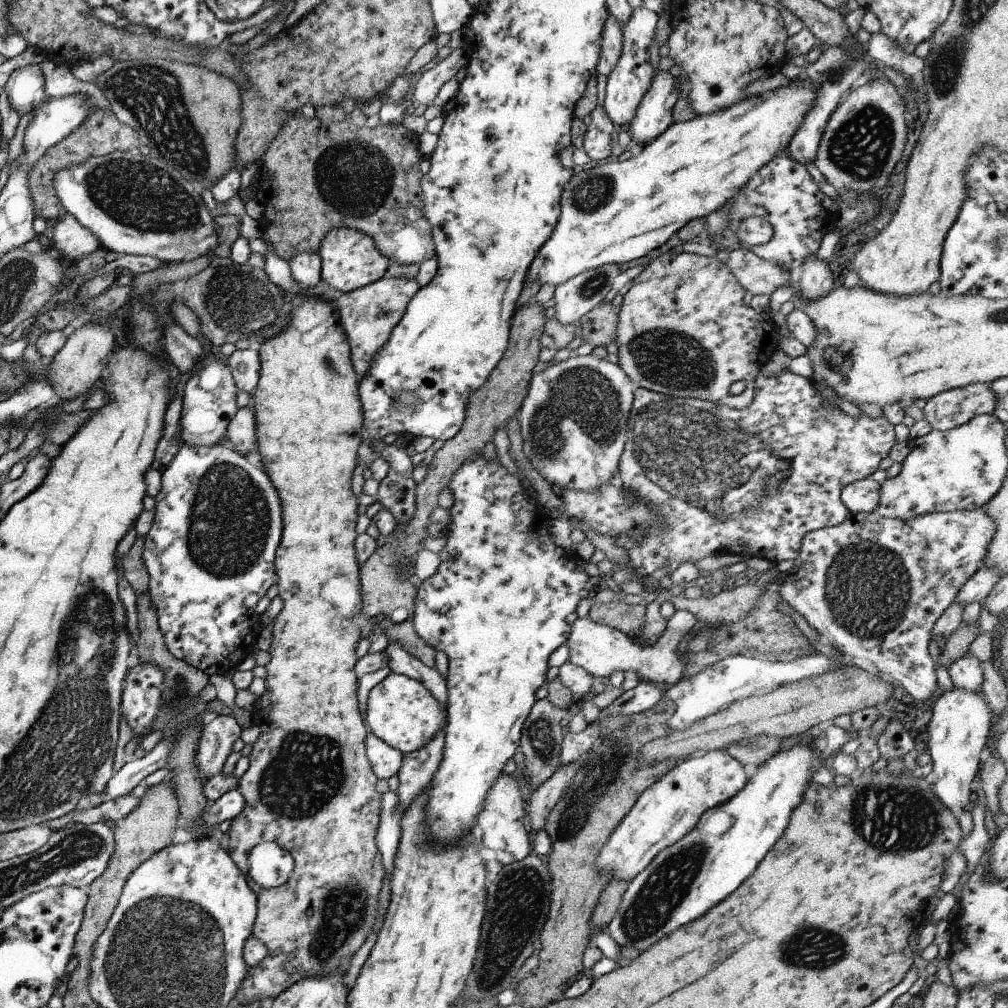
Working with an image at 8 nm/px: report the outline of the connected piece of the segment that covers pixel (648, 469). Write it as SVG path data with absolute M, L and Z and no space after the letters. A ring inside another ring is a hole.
M788 368L782 369L775 375L765 375L759 372L754 379L752 402L743 409L731 409L710 401L700 399L685 399L669 397L660 393L653 393L648 389L636 387L633 394L631 409L627 420L626 442L623 453L618 461L618 484L630 496L637 497L638 501L645 499L658 509L658 517L662 519L662 528L650 531L643 539L631 539L622 535L615 540L615 544L627 550L631 568L635 569L638 579L650 575L654 570L663 568L667 573L673 573L681 564L698 561L705 556L717 554L735 554L742 558L755 557L777 564L782 560L797 558L800 541L805 534L824 528L833 527L844 522L849 512L839 499L841 490L852 481L865 479L877 469L881 460L887 457L889 449L896 441L895 427L887 423L884 417L868 418L864 413L851 418L843 413L837 406L826 403L815 390L813 382L791 373Z

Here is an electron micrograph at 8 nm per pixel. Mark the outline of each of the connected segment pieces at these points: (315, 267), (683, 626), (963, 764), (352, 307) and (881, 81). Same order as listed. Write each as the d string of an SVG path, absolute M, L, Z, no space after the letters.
M295 252L286 261L290 276L303 289L311 289L320 282L320 262L317 253Z
M677 610L655 644L643 646L608 625L598 624L587 617L577 618L572 623L565 642L568 647L568 662L583 668L587 674L599 679L609 676L612 671L623 673L632 670L637 672L640 680L649 681L656 686L673 685L684 676L686 668L676 646L695 623L696 620L689 612Z
M952 688L934 701L931 719L925 729L929 734L927 752L931 760L931 791L934 798L949 811L964 807L971 795L971 781L980 768L979 754L983 750L990 728L990 711L981 692Z
M383 276L372 284L343 293L337 298L334 305L348 340L351 365L357 376L362 377L366 373L375 352L385 345L393 326L400 322L406 305L418 288L413 279Z
M873 77L855 88L847 100L833 110L819 140L813 163L835 191L880 192L889 185L892 170L906 142L908 129L903 113L907 104L905 95L887 78Z

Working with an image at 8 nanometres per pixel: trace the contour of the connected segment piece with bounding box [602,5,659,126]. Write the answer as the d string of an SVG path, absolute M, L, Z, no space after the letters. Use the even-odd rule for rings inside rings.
M640 5L638 8L632 9L630 18L620 30L622 33L622 52L614 68L607 76L605 100L602 106L607 117L618 126L621 124L628 125L630 119L633 118L637 104L649 89L652 69L649 64L648 47L653 38L658 17L658 13L653 13Z

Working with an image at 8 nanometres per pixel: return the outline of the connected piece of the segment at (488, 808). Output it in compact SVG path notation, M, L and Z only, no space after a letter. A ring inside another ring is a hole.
M501 772L500 776L492 783L482 810L476 817L476 833L480 838L480 844L493 850L495 860L502 865L512 864L516 860L526 858L530 852L533 852L531 833L526 825L525 804L521 799L513 775L505 776Z

